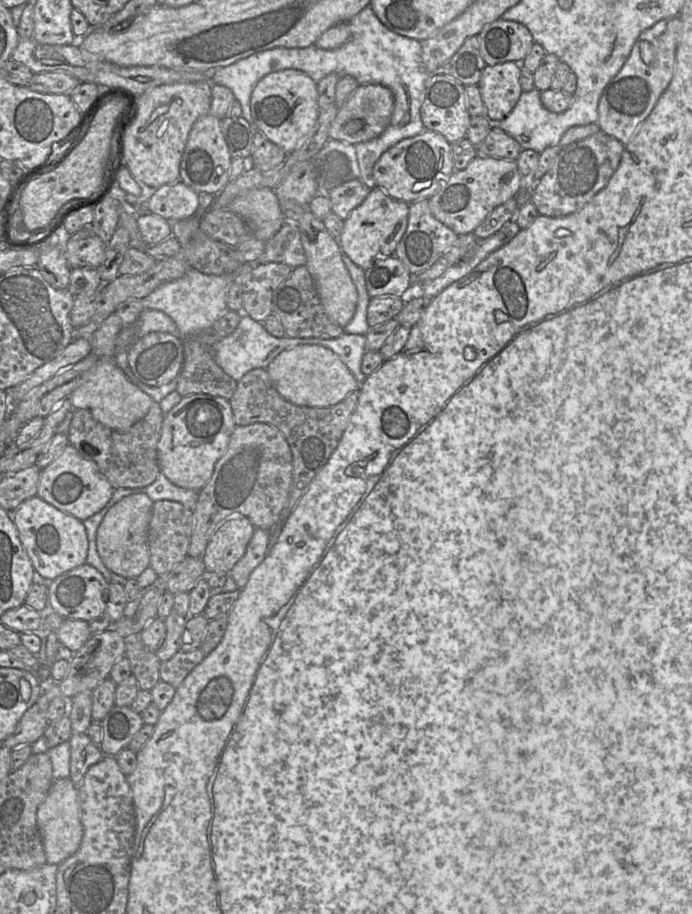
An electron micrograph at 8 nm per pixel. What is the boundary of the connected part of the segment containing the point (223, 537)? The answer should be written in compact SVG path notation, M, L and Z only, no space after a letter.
M244 516L223 521L213 533L201 557L206 575L228 574L245 554L255 529Z

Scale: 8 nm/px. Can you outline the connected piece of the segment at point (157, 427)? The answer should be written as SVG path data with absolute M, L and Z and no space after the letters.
M152 402L146 416L127 432L119 433L99 423L89 410L74 409L67 433L70 445L79 454L95 462L114 489L142 488L156 480L160 473L157 445L161 437L164 414L159 403Z

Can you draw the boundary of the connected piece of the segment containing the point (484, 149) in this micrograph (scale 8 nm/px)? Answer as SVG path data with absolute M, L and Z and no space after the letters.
M497 125L492 127L477 149L478 156L505 160L517 160L522 151L520 144Z

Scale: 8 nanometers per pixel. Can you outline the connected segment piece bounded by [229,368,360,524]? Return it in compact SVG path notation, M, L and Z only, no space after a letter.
M257 368L237 382L237 389L229 400L236 426L264 423L282 432L293 457L292 485L280 523L284 524L310 483L337 448L349 419L358 402L359 389L331 407L300 407L285 400L274 388L266 369Z

